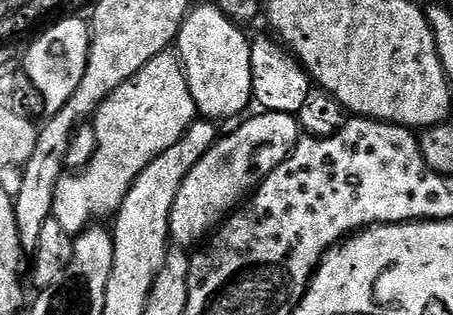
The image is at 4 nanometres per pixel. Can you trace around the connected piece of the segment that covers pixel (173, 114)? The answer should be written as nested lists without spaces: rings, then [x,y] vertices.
[[[165,52],[154,56],[134,76],[130,76],[120,87],[110,92],[109,96],[94,113],[94,127],[96,131],[96,151],[82,172],[72,172],[61,176],[57,180],[56,190],[53,192],[51,217],[66,228],[66,232],[73,236],[82,230],[89,229],[91,218],[104,218],[115,215],[123,204],[128,190],[134,184],[136,177],[144,171],[163,150],[178,144],[178,140],[188,130],[198,115],[194,96],[190,96],[188,81],[184,75],[184,67],[180,65],[179,57],[175,53]]]

